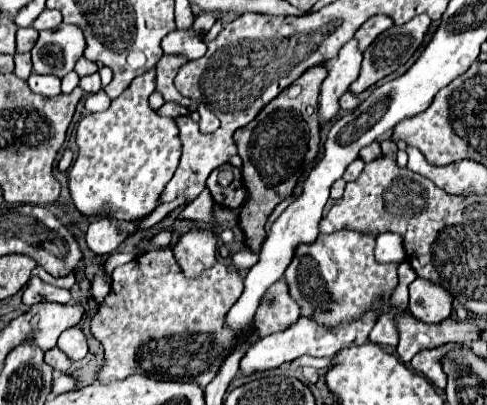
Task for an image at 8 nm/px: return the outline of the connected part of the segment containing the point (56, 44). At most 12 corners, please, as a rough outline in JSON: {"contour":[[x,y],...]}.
{"contour":[[41,31],[33,69],[65,77],[83,55],[83,31]]}

